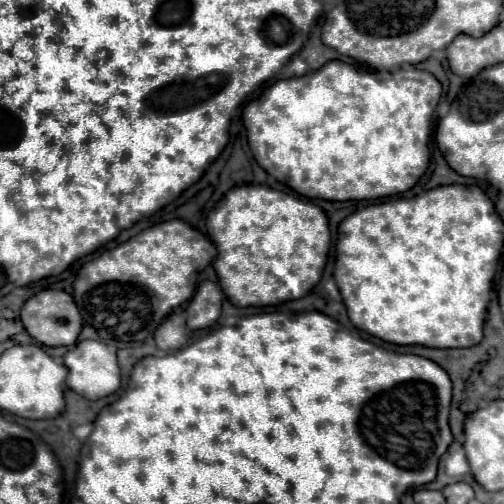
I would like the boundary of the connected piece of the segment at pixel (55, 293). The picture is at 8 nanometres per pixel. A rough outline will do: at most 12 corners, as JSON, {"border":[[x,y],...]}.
{"border":[[64,290],[22,306],[26,332],[44,346],[76,344],[80,312]]}

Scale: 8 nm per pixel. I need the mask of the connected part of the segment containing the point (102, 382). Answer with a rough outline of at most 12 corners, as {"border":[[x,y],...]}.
{"border":[[82,340],[62,360],[66,386],[86,400],[120,388],[116,352]]}

